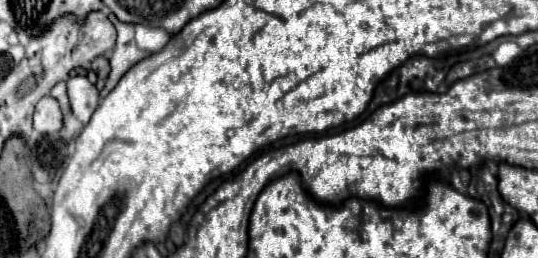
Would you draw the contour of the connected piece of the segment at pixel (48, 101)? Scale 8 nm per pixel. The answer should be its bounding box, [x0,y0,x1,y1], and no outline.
[33,97,63,133]

